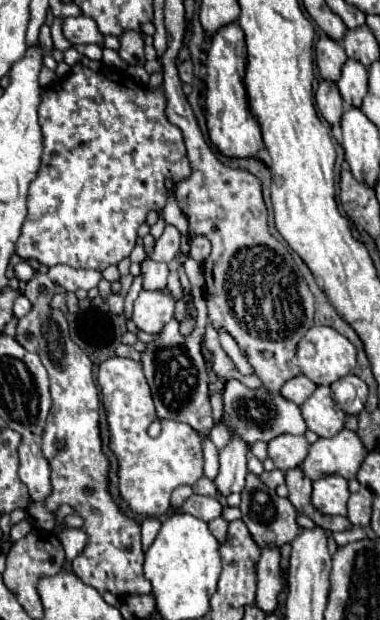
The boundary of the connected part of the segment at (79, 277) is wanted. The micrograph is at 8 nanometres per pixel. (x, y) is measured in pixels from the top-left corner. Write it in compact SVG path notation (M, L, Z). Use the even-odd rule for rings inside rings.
M64 264L52 266L48 270L48 276L54 284L62 286L68 292L76 292L78 288L90 290L90 288L98 286L98 282L102 278L102 274L98 270L82 270L82 268L72 268L72 266L64 266Z

